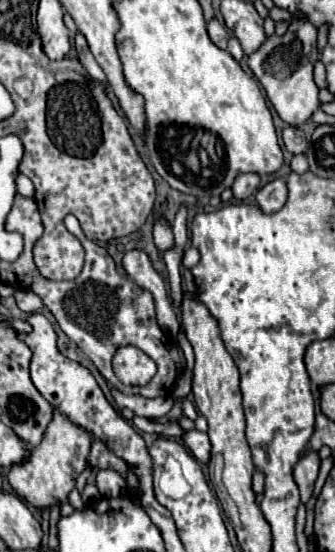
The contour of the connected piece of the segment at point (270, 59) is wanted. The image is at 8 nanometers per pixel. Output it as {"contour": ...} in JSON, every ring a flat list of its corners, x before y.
{"contour":[[293,20,285,36,267,38,265,44,247,58,247,66,265,88,269,102,273,104,281,120,289,126,305,124,315,108,319,108,319,88,313,82,313,62,317,60,315,40,317,36,313,24,309,24,307,20]]}

